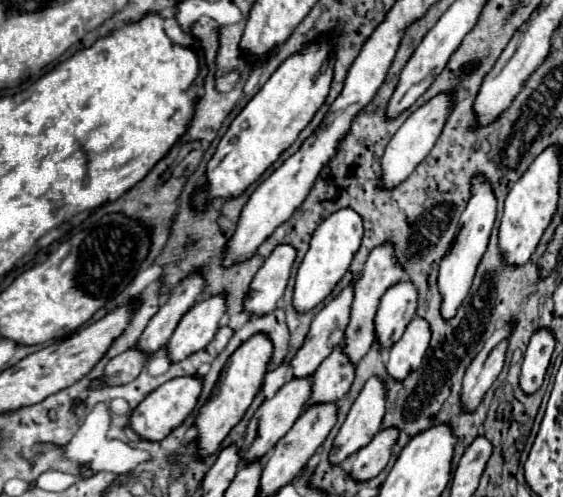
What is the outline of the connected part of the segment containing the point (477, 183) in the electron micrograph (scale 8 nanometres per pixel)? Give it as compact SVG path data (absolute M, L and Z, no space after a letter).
M474 177L472 181L472 199L466 207L466 211L460 217L460 231L450 247L450 251L444 255L440 269L438 269L438 289L442 295L442 303L440 303L440 315L444 321L450 321L458 307L462 305L464 297L468 295L470 287L472 287L472 279L476 273L476 267L488 247L488 237L492 231L496 219L496 199L494 193L490 189L490 185L484 181L484 177Z

